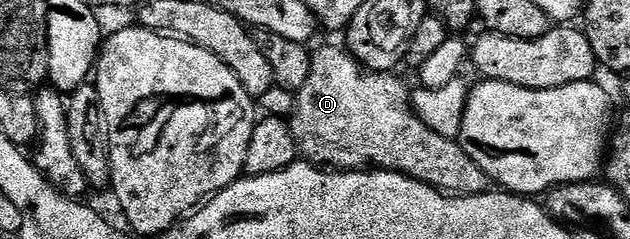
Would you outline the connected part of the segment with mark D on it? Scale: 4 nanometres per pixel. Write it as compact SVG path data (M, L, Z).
M326 45L312 57L310 74L301 89L297 90L298 106L294 109L292 124L294 137L305 160L335 171L353 171L367 167L392 169L407 173L434 189L450 195L484 193L491 188L490 177L480 168L455 138L445 137L425 125L409 104L402 102L402 81L393 72L378 73L357 61L345 48Z

